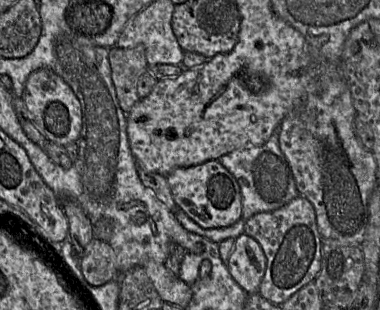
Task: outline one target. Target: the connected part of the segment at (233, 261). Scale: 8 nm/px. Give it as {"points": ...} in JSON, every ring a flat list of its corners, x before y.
{"points":[[246,233,238,236,225,265,241,288,247,293,258,293,267,261,263,249,253,237]]}

